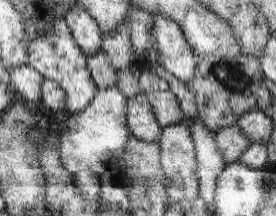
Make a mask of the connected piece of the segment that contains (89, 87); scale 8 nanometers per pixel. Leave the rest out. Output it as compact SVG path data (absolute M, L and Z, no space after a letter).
M53 16L46 34L30 41L27 52L29 53L27 64L35 68L45 79L57 82L65 92L65 106L68 112L73 115L88 106L98 88L92 80L91 72L87 69L86 54L75 43L64 17Z

